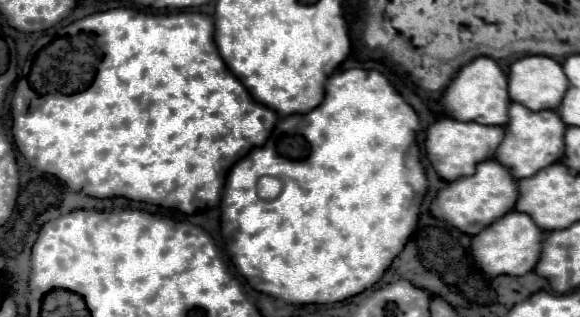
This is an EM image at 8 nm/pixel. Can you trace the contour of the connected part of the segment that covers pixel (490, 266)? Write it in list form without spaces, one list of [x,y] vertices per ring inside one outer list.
[[[510,210],[506,216],[502,216],[492,226],[484,228],[480,234],[474,236],[472,256],[488,276],[498,276],[498,274],[522,276],[534,270],[536,262],[540,260],[542,240],[544,240],[544,232],[536,226],[532,216],[518,210]]]

